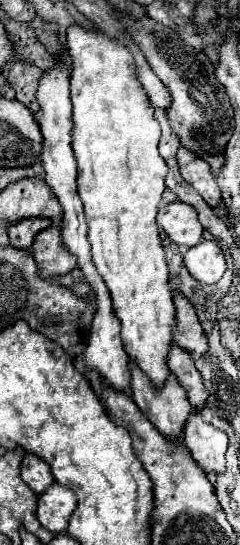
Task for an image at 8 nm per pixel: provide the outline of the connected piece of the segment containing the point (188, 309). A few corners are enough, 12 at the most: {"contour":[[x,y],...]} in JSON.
{"contour":[[179,293],[175,343],[191,355],[207,353],[207,337],[193,305]]}

